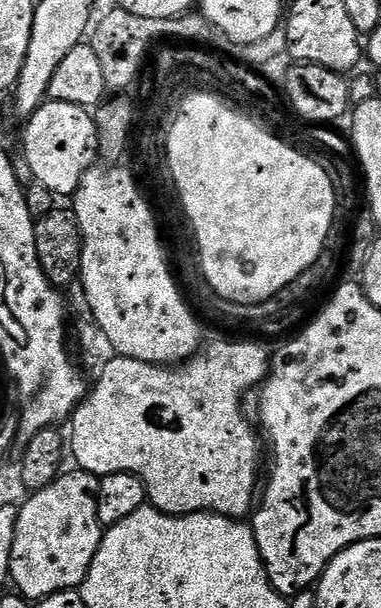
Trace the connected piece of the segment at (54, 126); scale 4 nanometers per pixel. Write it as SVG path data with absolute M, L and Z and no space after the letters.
M45 101L26 120L27 128L23 131L23 155L27 158L27 167L31 170L31 179L45 185L56 197L74 196L81 185L81 177L89 168L96 166L100 158L99 142L97 141L97 125L95 116L86 107L54 101Z

